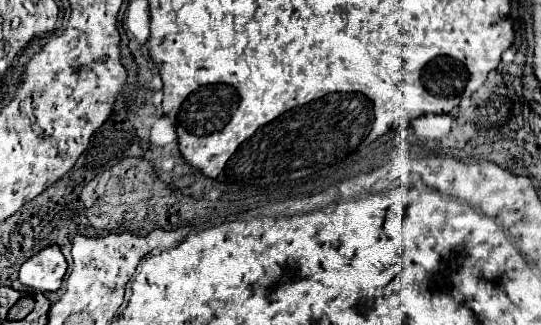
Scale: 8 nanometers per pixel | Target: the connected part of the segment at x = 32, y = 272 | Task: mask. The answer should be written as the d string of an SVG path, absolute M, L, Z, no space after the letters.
M57 245L45 247L21 265L19 279L23 285L37 291L57 291L61 287L67 261Z

